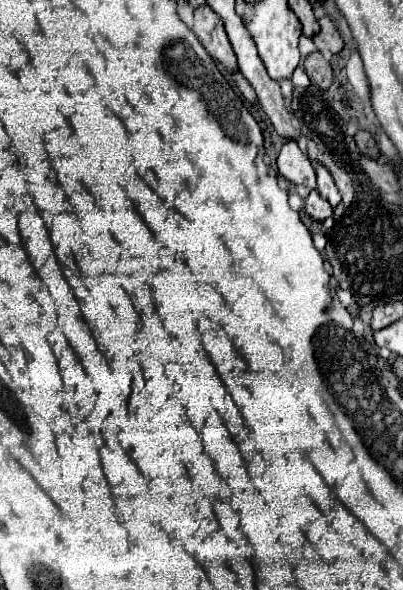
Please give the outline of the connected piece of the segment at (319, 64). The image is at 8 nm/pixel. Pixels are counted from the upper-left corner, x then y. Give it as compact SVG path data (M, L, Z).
M312 52L306 60L304 60L304 68L306 68L306 74L310 76L310 82L322 90L328 90L334 76L332 76L332 66L330 62L326 62L322 58L320 52Z

